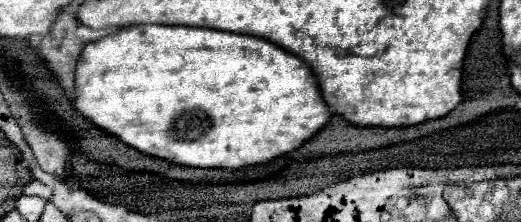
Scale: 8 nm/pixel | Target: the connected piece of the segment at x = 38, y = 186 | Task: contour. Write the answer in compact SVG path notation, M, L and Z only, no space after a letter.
M32 180L30 184L26 184L26 188L24 188L24 194L40 196L40 198L44 198L44 200L50 200L50 198L52 198L52 190L50 190L46 184L38 182L38 180Z

